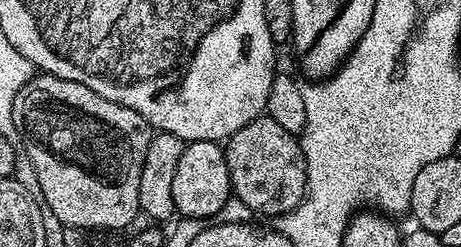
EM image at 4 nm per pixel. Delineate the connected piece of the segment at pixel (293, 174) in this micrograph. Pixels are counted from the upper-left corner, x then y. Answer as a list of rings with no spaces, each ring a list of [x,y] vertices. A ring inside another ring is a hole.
[[[264,115],[245,123],[241,131],[227,138],[225,152],[234,200],[245,203],[245,207],[252,214],[264,213],[267,217],[278,219],[303,202],[303,197],[307,193],[307,168],[300,138],[296,134],[285,131],[285,127],[280,127],[278,123],[273,123],[271,117]]]

